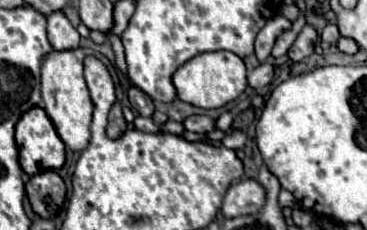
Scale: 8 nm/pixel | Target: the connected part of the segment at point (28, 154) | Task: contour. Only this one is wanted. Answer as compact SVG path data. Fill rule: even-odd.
M30 109L16 125L16 143L20 147L20 167L26 175L60 169L66 161L64 143L58 137L44 109Z

